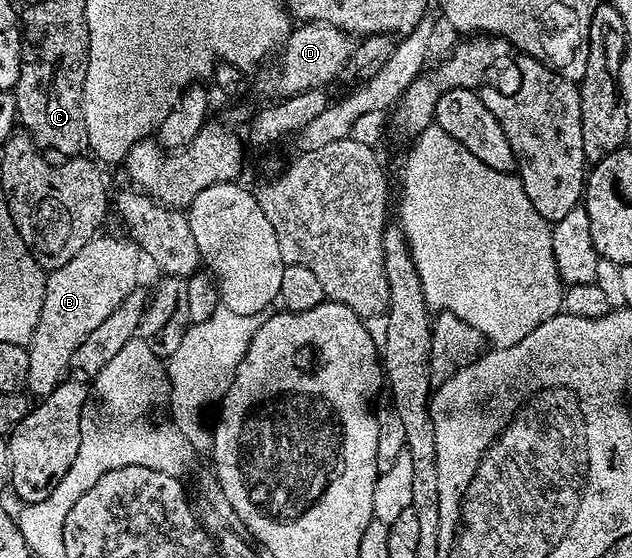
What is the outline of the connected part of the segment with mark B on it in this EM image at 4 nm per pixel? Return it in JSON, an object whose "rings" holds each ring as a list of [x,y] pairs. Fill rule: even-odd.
{"rings":[[[97,235],[78,251],[78,255],[74,255],[74,259],[70,259],[70,263],[45,276],[42,315],[38,315],[32,340],[26,346],[30,357],[26,389],[33,398],[50,395],[50,391],[65,380],[74,349],[138,288],[140,261],[142,254],[135,242]]]}

